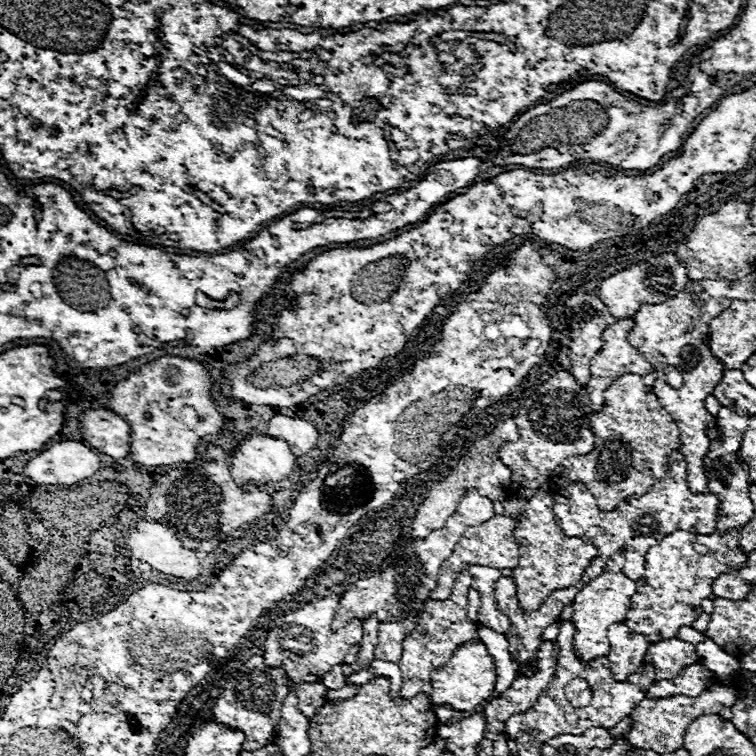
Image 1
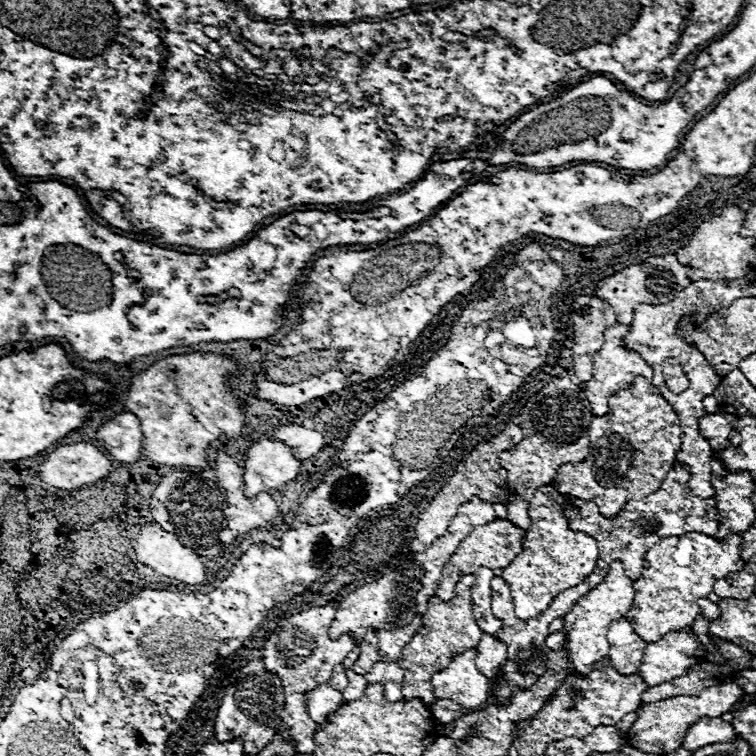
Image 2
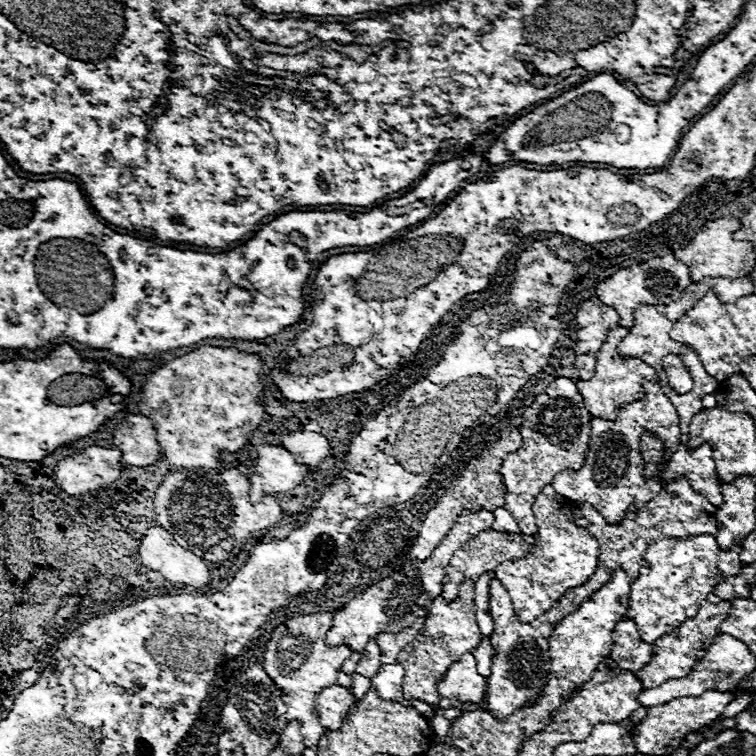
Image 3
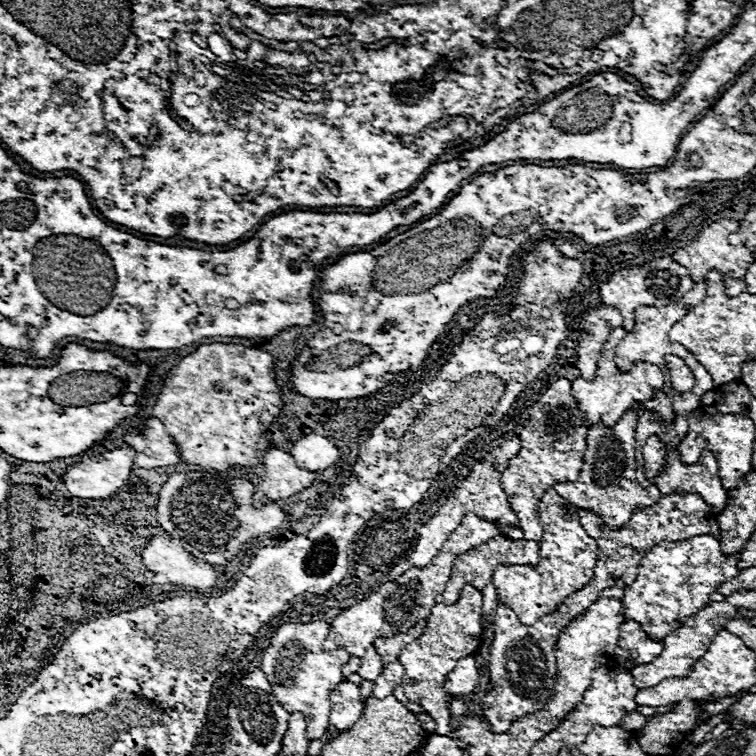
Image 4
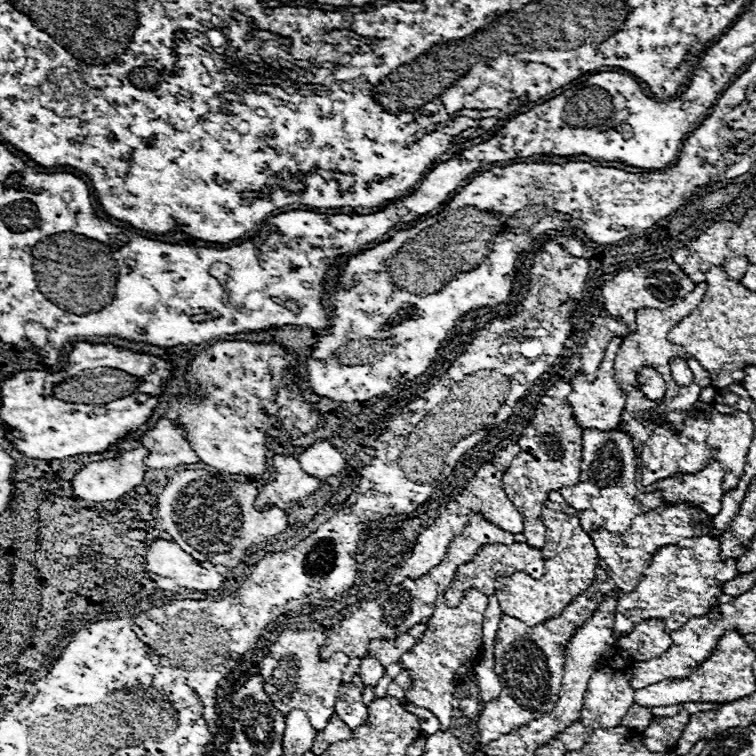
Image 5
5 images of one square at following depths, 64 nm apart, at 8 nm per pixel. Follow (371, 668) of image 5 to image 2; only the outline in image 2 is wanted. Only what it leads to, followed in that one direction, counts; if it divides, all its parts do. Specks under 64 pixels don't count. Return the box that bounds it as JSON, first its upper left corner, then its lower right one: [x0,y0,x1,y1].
[352,630,378,674]

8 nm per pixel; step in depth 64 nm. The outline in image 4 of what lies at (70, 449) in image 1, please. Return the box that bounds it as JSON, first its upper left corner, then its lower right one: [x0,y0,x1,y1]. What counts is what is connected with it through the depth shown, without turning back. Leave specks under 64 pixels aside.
[64,448,134,498]

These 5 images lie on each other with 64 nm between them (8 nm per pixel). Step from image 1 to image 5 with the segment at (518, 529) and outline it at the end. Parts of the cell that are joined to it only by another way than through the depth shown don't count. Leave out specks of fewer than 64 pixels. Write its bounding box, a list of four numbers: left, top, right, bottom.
[496,492,598,626]

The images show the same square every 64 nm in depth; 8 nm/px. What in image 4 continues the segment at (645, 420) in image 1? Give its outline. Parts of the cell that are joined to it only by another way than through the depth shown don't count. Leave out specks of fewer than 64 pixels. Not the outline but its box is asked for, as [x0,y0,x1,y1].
[554,390,674,530]

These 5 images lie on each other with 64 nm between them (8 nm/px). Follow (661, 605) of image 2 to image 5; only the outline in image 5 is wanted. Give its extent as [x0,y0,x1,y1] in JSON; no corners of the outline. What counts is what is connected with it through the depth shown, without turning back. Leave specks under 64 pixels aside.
[616,536,736,641]

